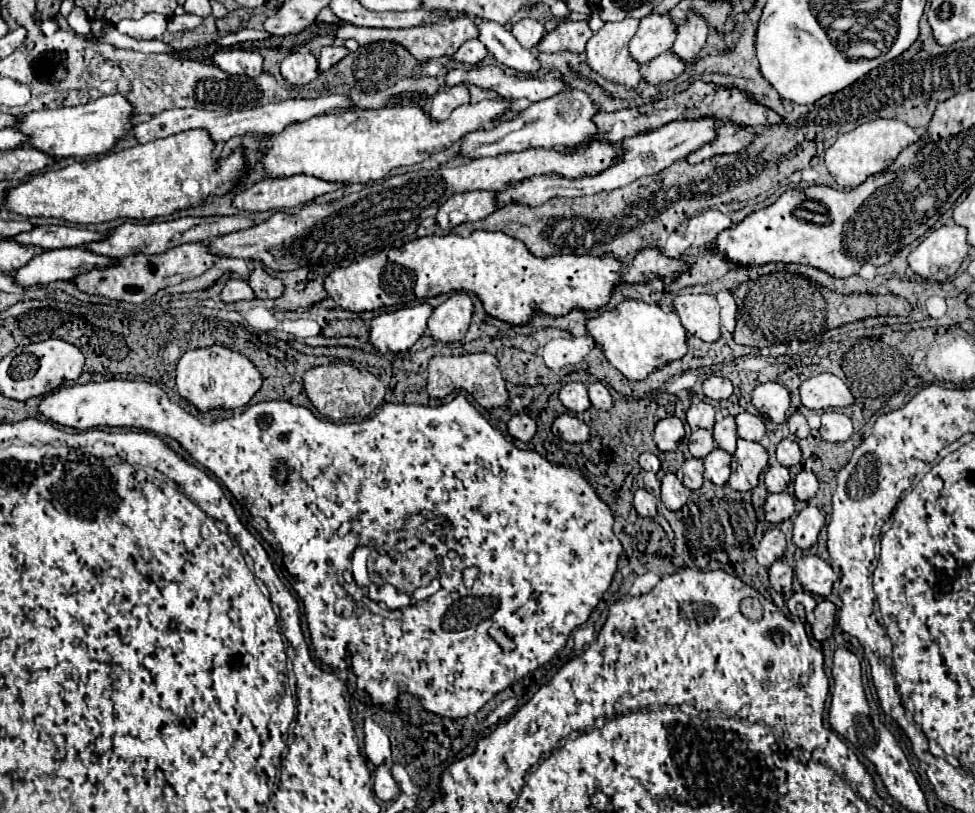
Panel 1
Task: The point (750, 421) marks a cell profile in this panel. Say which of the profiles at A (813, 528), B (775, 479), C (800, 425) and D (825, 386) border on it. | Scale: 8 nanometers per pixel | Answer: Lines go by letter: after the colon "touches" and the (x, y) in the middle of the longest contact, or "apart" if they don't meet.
A: apart
B: apart
C: apart
D: apart

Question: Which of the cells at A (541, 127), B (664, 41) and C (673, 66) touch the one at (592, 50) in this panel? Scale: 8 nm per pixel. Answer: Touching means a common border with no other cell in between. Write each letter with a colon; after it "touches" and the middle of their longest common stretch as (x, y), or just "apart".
A: apart
B: touches (629, 42)
C: touches (640, 74)

